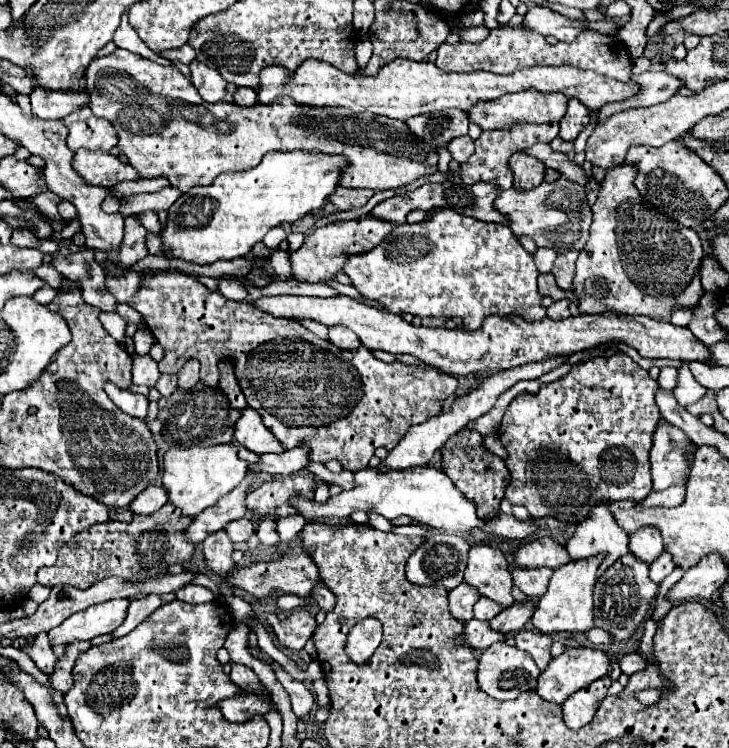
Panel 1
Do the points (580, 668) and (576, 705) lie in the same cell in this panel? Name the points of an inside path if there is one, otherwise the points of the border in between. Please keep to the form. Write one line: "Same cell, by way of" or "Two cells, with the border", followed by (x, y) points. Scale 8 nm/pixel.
Two cells, with the border (562, 705), (567, 698), (571, 697), (571, 694), (578, 692), (581, 688), (591, 684), (591, 682), (609, 675)

